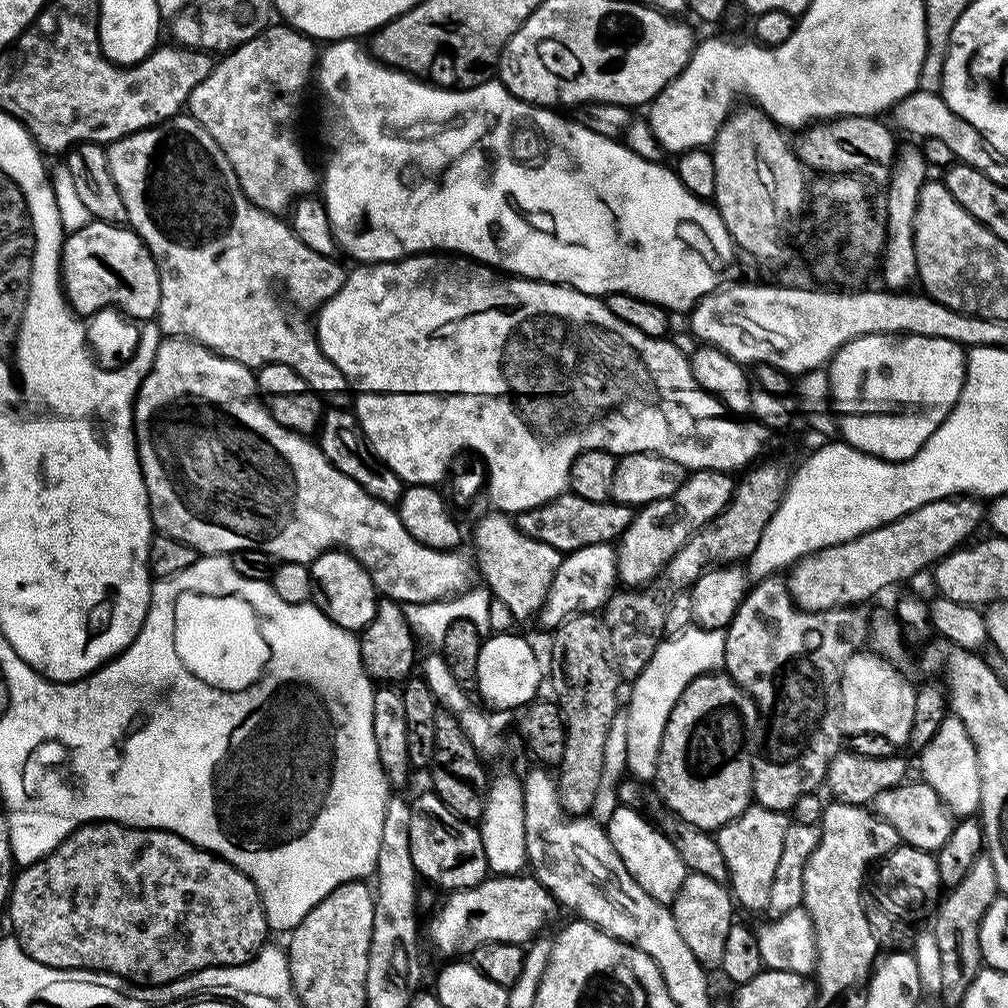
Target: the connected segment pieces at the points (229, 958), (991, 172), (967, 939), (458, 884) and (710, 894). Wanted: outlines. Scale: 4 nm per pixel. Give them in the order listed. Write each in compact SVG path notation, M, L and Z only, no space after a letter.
M102 820L79 825L50 855L43 856L40 860L35 860L32 864L21 867L15 873L12 881L11 895L7 899L6 912L8 912L9 918L12 919L13 929L11 928L11 931L20 944L20 949L30 958L34 958L34 962L42 962L42 966L50 966L51 968L91 968L93 972L108 972L112 976L121 976L122 979L131 981L135 985L169 984L175 980L182 980L186 976L191 976L194 972L200 972L203 968L225 968L235 964L244 964L252 959L259 949L265 947L267 940L264 939L270 936L268 916L264 912L264 906L260 902L260 896L256 892L254 882L246 873L239 872L233 864L226 863L224 860L213 856L212 853L204 851L203 848L195 848L189 840L184 840L177 832L165 832L162 828L134 828L130 824L115 824L113 820Z
M917 88L888 109L886 122L894 132L906 132L914 136L920 136L919 138L924 140L934 139L944 142L959 163L970 165L980 173L985 174L986 178L989 178L992 182L1001 182L1001 174L995 172L996 164L998 165L997 157L993 154L985 139L978 134L974 126L962 119L961 116L954 114L946 106L939 93Z
M981 854L974 862L974 866L970 866L966 878L951 885L949 892L952 893L949 896L947 893L939 905L940 913L937 914L934 925L942 964L942 986L938 996L946 1003L958 1006L966 990L972 985L976 973L982 968L978 926L982 922L982 914L986 914L986 906L990 906L990 902L998 894L992 859L986 854Z
M427 790L411 801L410 854L412 863L440 888L459 890L473 888L489 879L490 869L486 850L482 846L480 829L475 823L461 820L440 793Z
M689 872L670 907L674 923L678 926L678 934L682 934L682 939L686 941L686 946L690 946L694 958L698 958L705 969L719 969L726 946L726 934L730 934L734 923L734 897L731 891L721 881L706 878L706 874Z

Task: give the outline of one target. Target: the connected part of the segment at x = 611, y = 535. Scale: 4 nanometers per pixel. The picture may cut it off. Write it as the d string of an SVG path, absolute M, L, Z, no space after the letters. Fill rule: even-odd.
M566 490L562 495L555 496L546 504L540 505L540 529L538 535L550 546L554 546L561 554L574 552L579 548L594 546L595 543L619 541L624 531L634 519L634 512L627 504L618 504L611 499L591 500Z

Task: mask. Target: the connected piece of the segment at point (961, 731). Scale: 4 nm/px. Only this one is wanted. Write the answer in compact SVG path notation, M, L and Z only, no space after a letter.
M949 715L938 726L934 738L919 753L920 772L923 783L928 784L938 794L938 798L956 818L972 818L980 806L980 779L978 778L978 754L974 754L974 742L966 734L966 726L957 716Z

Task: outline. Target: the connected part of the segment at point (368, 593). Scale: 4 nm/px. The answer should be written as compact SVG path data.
M343 550L322 553L317 560L312 561L310 569L319 607L340 628L353 634L363 633L364 627L374 618L378 603L378 589L368 569L351 552Z

